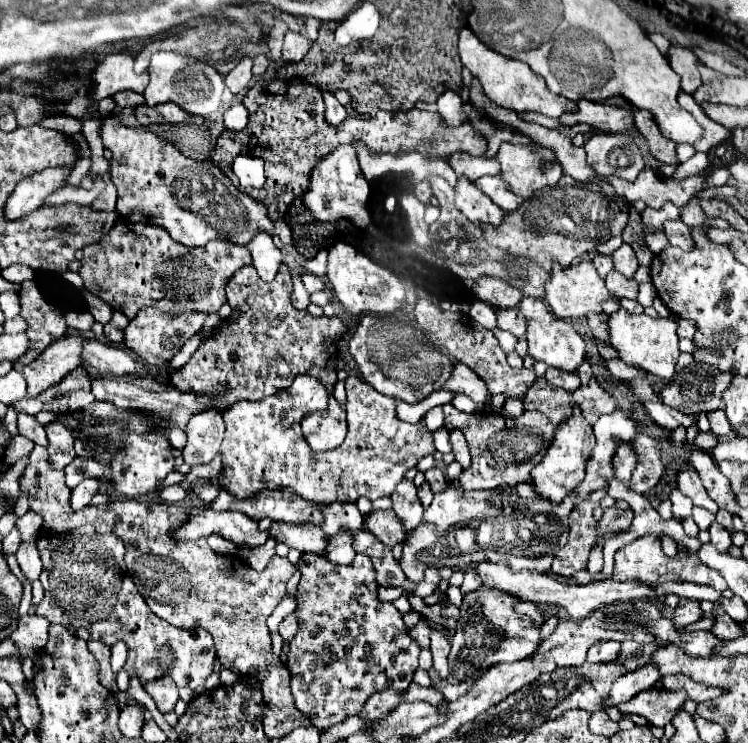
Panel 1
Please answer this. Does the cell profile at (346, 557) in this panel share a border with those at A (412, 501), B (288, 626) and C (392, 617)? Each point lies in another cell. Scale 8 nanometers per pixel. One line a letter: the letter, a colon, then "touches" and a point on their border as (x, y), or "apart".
A: apart
B: apart
C: touches (338, 563)

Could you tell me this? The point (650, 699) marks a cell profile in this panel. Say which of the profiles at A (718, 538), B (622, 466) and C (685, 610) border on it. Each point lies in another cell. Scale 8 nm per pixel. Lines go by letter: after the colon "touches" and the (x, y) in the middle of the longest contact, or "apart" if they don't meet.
A: apart
B: apart
C: apart

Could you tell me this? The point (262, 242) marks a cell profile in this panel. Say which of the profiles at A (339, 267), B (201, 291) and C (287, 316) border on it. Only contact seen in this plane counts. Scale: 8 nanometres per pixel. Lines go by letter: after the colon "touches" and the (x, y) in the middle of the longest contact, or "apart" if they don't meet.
A: apart
B: touches (249, 254)
C: touches (261, 278)

